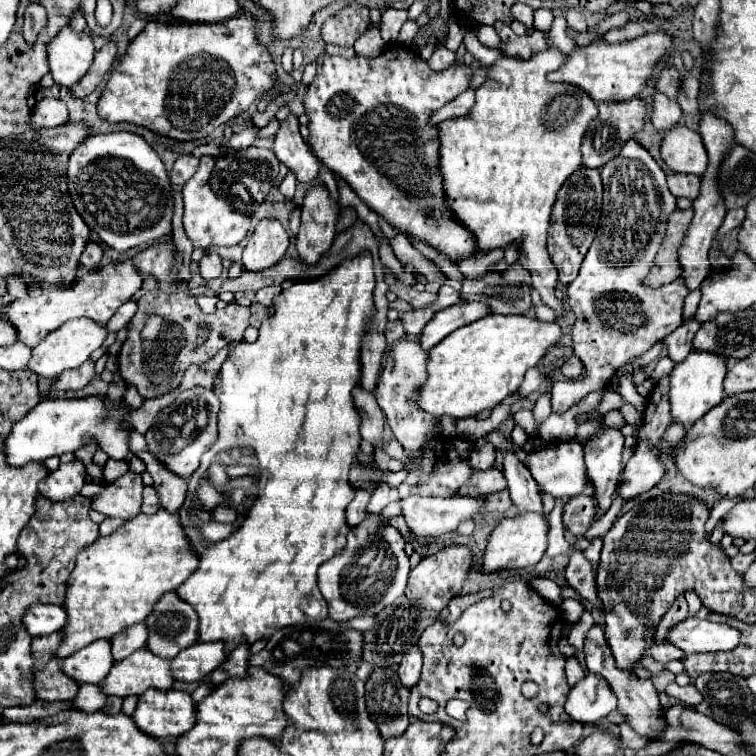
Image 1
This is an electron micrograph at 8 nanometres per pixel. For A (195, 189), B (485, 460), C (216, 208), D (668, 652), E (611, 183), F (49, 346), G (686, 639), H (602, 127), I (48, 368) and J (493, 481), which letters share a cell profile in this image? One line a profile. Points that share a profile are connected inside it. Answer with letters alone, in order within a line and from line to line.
A C
B
D
E
F I
G
H
J

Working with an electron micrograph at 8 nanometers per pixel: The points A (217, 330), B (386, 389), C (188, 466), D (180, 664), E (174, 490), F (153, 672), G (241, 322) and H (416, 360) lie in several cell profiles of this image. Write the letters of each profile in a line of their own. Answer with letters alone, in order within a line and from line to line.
A G
B H
C
D
E
F

